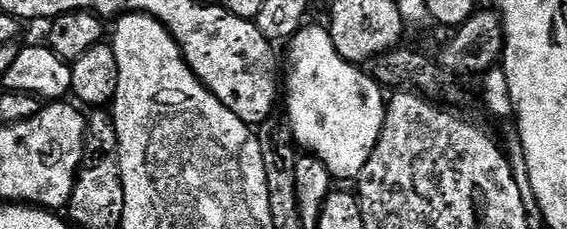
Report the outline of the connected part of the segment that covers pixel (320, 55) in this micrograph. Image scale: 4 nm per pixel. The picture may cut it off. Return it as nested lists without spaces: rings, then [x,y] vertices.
[[[304,25],[296,32],[286,47],[285,118],[296,143],[321,159],[325,168],[329,168],[332,179],[355,180],[381,136],[387,115],[385,90],[366,69],[346,62],[339,55],[337,48],[333,48],[331,32],[326,25],[311,25]]]

